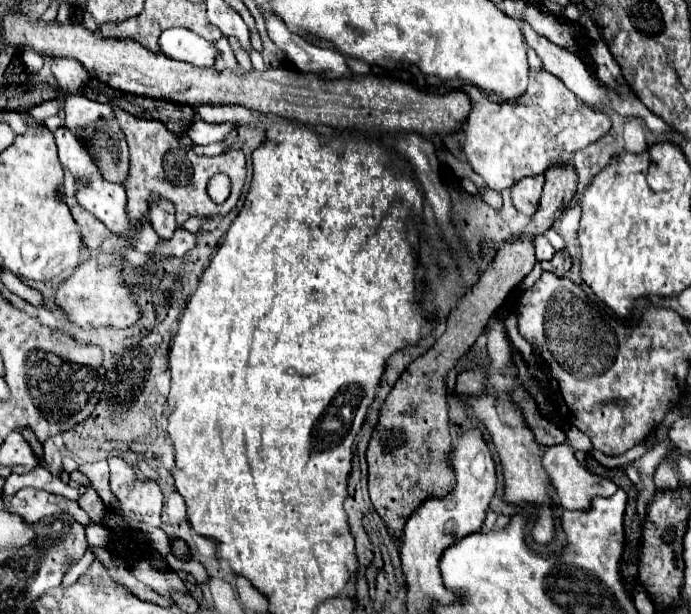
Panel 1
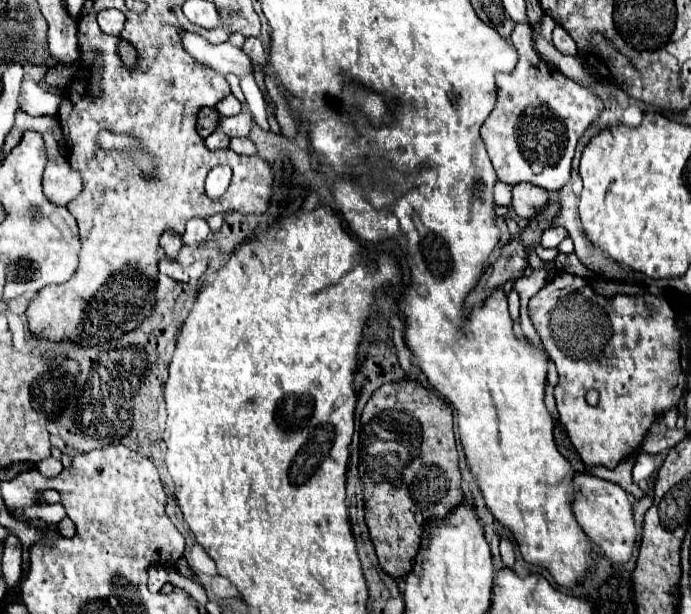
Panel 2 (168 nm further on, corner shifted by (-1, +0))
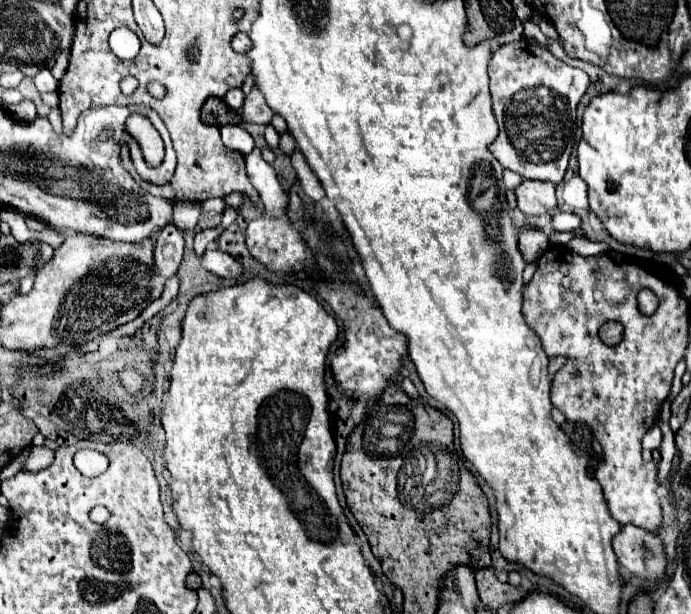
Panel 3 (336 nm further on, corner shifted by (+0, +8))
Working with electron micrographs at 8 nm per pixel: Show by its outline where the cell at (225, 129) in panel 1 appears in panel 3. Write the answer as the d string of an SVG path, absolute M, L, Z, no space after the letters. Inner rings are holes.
M254 86L252 92L246 96L242 106L242 120L244 122L256 122L256 124L270 124L274 112L268 108L264 94Z

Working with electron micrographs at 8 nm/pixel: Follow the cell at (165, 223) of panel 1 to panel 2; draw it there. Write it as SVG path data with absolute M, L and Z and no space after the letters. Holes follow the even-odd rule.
M171 230L161 234L161 240L159 240L159 244L161 244L161 248L165 250L167 258L171 258L171 260L175 260L175 258L177 258L177 252L179 252L179 248L183 246L183 242L181 242L179 234L177 234L177 232L171 232Z

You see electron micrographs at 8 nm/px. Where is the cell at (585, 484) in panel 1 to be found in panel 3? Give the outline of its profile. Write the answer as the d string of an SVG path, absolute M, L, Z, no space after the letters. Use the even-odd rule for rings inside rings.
M632 524L623 525L622 532L614 536L614 552L630 574L652 584L664 578L664 544L656 534Z

